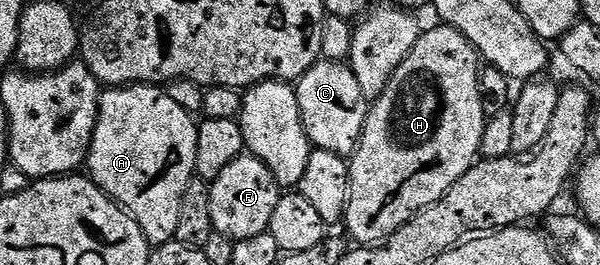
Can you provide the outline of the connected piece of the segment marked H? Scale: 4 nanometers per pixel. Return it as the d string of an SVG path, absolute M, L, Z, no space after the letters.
M437 26L419 34L409 57L402 62L401 67L414 69L410 71L410 79L401 80L397 88L394 108L390 111L390 124L385 128L384 149L364 151L364 144L359 142L358 150L348 159L351 162L350 171L343 156L311 150L304 175L298 182L297 190L316 208L316 213L320 213L327 225L340 222L346 211L346 227L350 230L349 238L354 238L355 244L377 245L389 239L392 232L400 230L417 211L444 198L450 186L464 177L467 169L474 166L479 158L478 150L486 135L487 106L480 88L480 56L455 27Z

